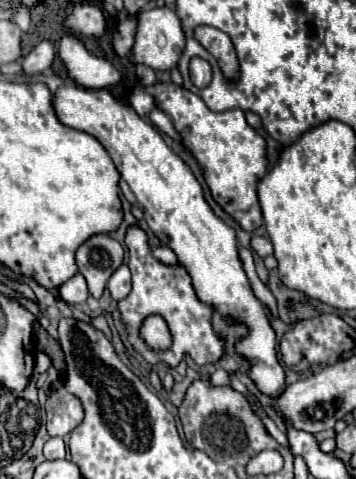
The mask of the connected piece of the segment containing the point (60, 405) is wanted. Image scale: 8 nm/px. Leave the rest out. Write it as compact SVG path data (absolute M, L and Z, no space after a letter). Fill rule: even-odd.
M56 390L46 400L46 418L48 418L48 434L50 436L66 436L70 434L84 418L84 410L80 400L66 390Z

